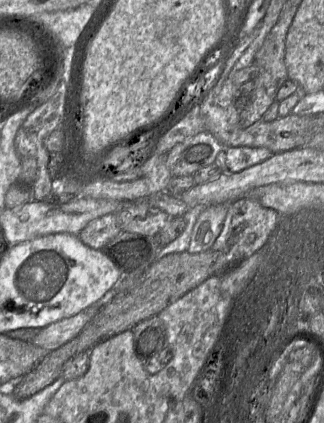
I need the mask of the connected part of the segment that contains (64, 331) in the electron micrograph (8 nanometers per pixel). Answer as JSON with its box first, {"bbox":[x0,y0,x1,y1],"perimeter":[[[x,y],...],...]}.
{"bbox":[32,290,114,351],"perimeter":[[[113,290],[107,292],[97,303],[79,313],[42,328],[32,339],[36,346],[52,351],[75,338],[94,318],[100,308],[114,297]]]}

